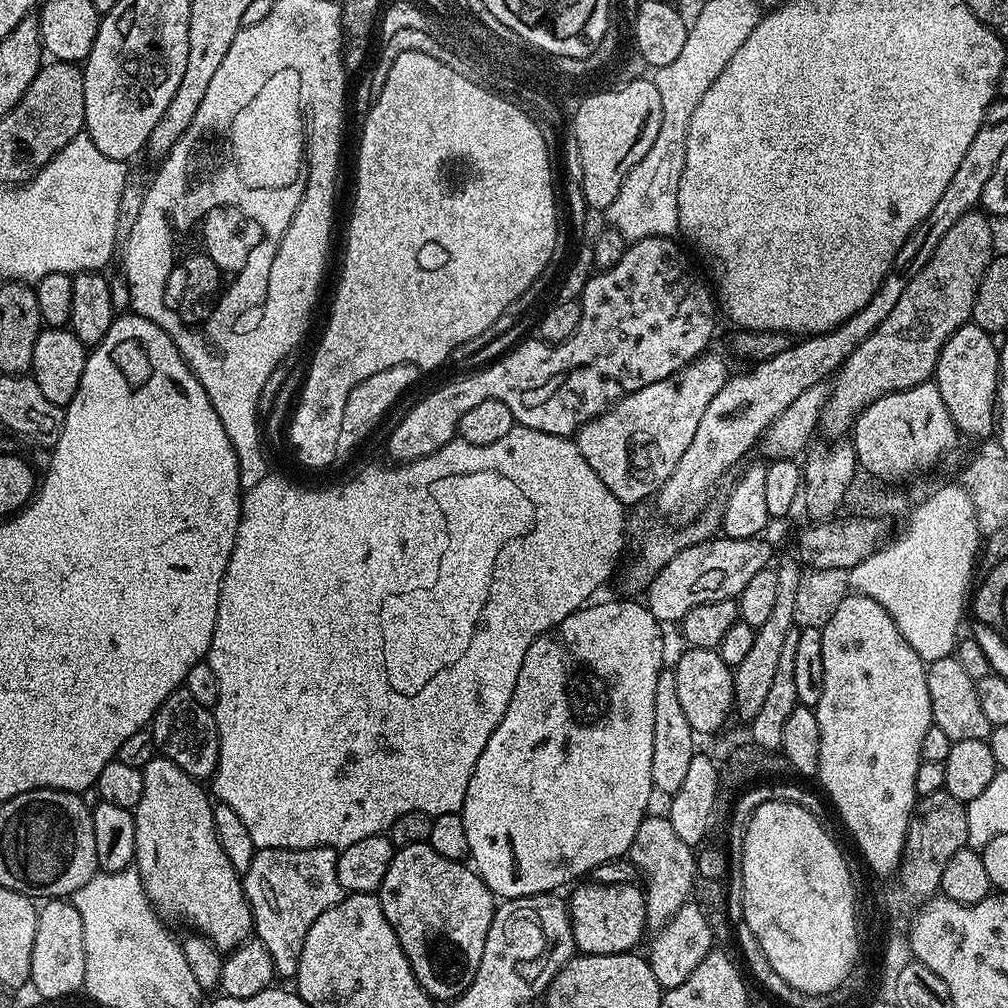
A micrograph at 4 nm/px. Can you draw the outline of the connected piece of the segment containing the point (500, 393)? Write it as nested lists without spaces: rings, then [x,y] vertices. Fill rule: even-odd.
[[[655,236],[629,243],[620,261],[612,268],[591,275],[579,298],[582,318],[578,322],[578,330],[569,340],[551,345],[533,338],[518,345],[513,352],[506,353],[501,360],[494,361],[489,368],[460,376],[434,389],[429,396],[421,395],[397,428],[386,437],[393,461],[417,460],[442,450],[442,446],[457,439],[462,414],[478,406],[478,402],[487,400],[506,402],[517,425],[542,430],[546,434],[571,437],[587,420],[601,416],[624,396],[662,378],[670,378],[670,374],[695,360],[711,345],[708,343],[716,328],[718,308],[709,285],[700,281],[699,274],[692,269],[691,262],[684,257],[676,242],[667,236]]]

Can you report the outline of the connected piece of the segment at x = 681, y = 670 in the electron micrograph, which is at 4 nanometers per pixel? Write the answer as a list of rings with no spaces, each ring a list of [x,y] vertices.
[[[685,647],[683,651],[674,665],[682,711],[686,714],[693,732],[716,732],[727,722],[728,715],[732,716],[734,712],[733,669],[726,662],[722,662],[719,651],[711,648]]]

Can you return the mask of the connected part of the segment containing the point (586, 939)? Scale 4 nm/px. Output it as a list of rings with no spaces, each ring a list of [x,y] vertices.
[[[580,882],[572,890],[572,897],[567,897],[566,903],[568,914],[572,918],[572,933],[577,953],[605,956],[631,952],[637,947],[635,944],[643,938],[644,932],[646,933],[646,902],[643,891],[635,883]]]

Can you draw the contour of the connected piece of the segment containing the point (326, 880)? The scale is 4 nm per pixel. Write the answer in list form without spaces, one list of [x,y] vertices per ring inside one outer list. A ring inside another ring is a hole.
[[[262,848],[254,854],[250,870],[242,873],[244,893],[252,911],[255,939],[260,940],[270,952],[277,977],[295,977],[310,926],[318,922],[318,914],[330,910],[330,906],[343,900],[346,895],[344,887],[338,882],[337,855],[335,848]]]

